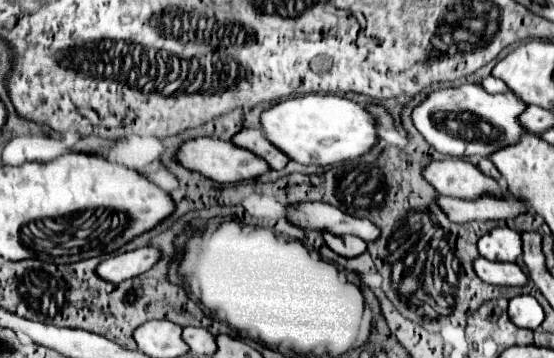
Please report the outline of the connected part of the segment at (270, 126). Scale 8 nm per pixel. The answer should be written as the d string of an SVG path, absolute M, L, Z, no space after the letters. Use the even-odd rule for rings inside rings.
M304 95L280 101L260 115L260 131L288 159L302 165L330 165L364 155L376 143L374 117L340 95Z

